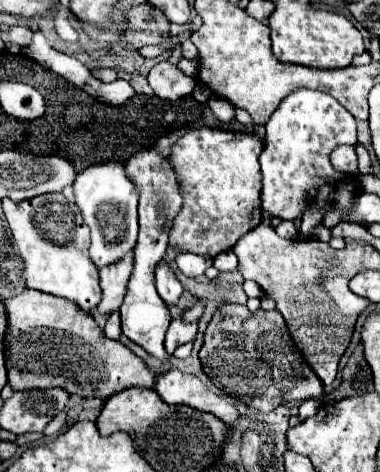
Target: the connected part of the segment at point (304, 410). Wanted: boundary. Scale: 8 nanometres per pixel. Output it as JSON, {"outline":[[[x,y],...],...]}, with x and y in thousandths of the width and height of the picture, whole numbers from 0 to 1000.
{"outline":[[[805,847],[800,850],[787,862],[787,875],[784,881],[795,888],[803,890],[813,883],[826,881],[837,873],[837,864],[842,862],[842,854],[837,854],[829,847]]]}

